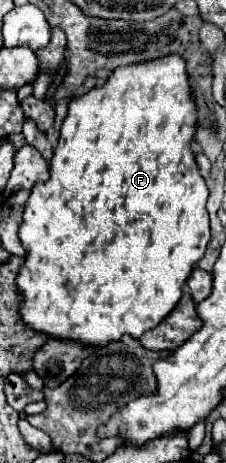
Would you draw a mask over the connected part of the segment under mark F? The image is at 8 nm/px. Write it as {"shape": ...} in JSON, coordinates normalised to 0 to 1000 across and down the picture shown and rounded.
{"shape":[[[743,119],[655,136],[531,145],[487,162],[487,171],[451,188],[425,188],[310,222],[301,253],[274,266],[265,305],[221,348],[221,387],[195,395],[159,395],[142,404],[133,425],[106,443],[97,486],[80,495],[80,512],[97,521],[97,533],[115,538],[106,568],[71,598],[71,620],[106,641],[80,680],[97,698],[115,698],[115,706],[186,715],[230,732],[310,732],[372,749],[460,749],[469,741],[540,732],[540,724],[611,732],[637,715],[681,711],[788,659],[814,607],[858,585],[858,572],[894,559],[912,529],[929,521],[929,486],[912,456],[920,404],[876,369],[858,330],[841,322],[841,309],[858,300],[858,274],[867,274],[867,227],[841,205],[823,136],[788,119]]]}

